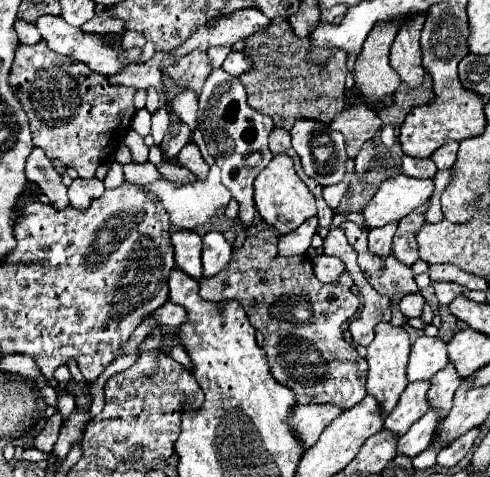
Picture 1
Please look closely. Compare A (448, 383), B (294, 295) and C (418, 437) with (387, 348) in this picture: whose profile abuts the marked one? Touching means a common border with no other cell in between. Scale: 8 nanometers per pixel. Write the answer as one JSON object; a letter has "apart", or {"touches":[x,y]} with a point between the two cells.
{"A":"apart","B":{"touches":[366,375]},"C":"apart"}

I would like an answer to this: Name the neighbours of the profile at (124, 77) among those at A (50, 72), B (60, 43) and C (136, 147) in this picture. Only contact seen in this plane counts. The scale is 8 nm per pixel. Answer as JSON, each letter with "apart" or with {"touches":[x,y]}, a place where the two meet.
{"A":{"touches":[120,85]},"B":{"touches":[121,68]},"C":"apart"}

